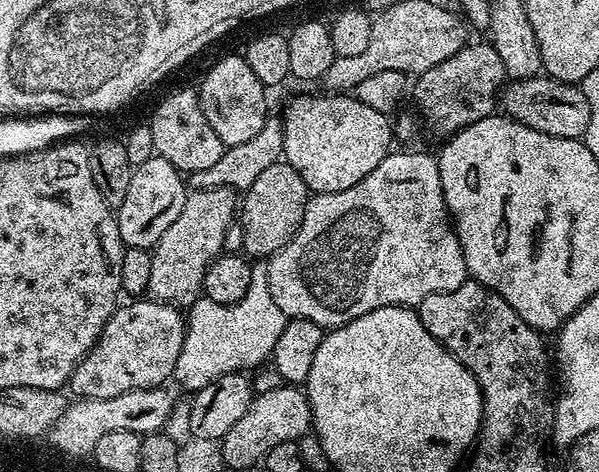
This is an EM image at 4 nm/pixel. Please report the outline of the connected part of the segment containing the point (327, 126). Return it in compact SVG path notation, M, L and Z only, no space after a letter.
M343 91L326 95L295 97L281 114L283 157L305 179L312 194L345 191L353 183L361 183L393 149L393 121L388 114L365 107L365 103Z

